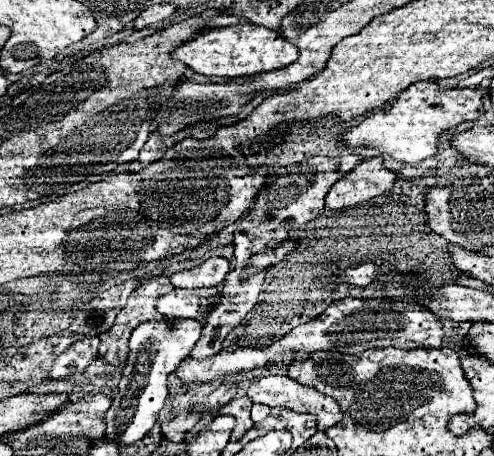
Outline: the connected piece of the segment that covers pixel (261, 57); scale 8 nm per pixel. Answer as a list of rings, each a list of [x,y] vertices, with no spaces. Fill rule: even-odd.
[[[245,23],[245,25],[211,29],[203,35],[199,35],[197,39],[183,43],[171,55],[173,55],[173,59],[185,63],[189,69],[193,69],[195,73],[201,73],[205,77],[237,79],[237,77],[253,77],[257,73],[283,69],[299,57],[299,51],[287,39],[279,37],[279,33],[275,33],[267,27],[261,27],[261,25]]]

